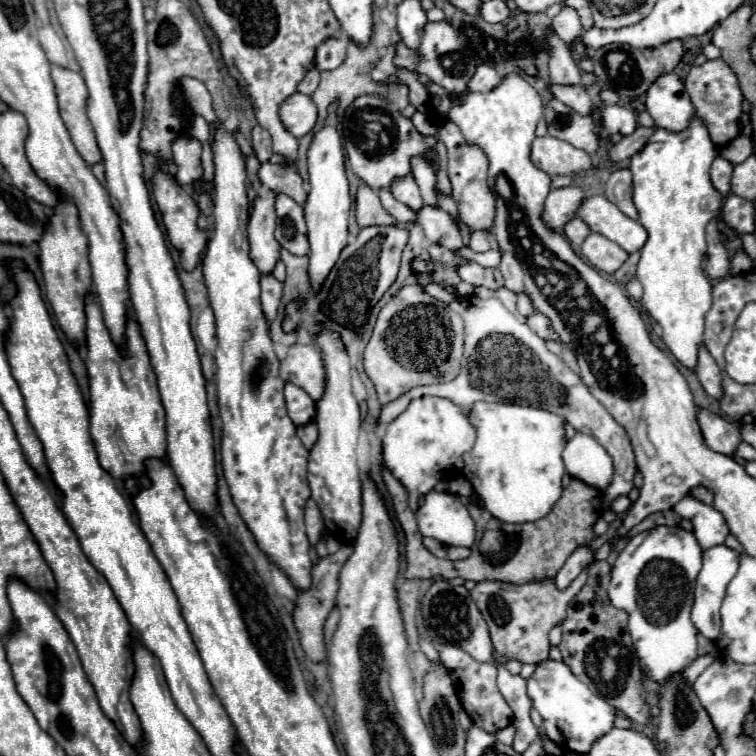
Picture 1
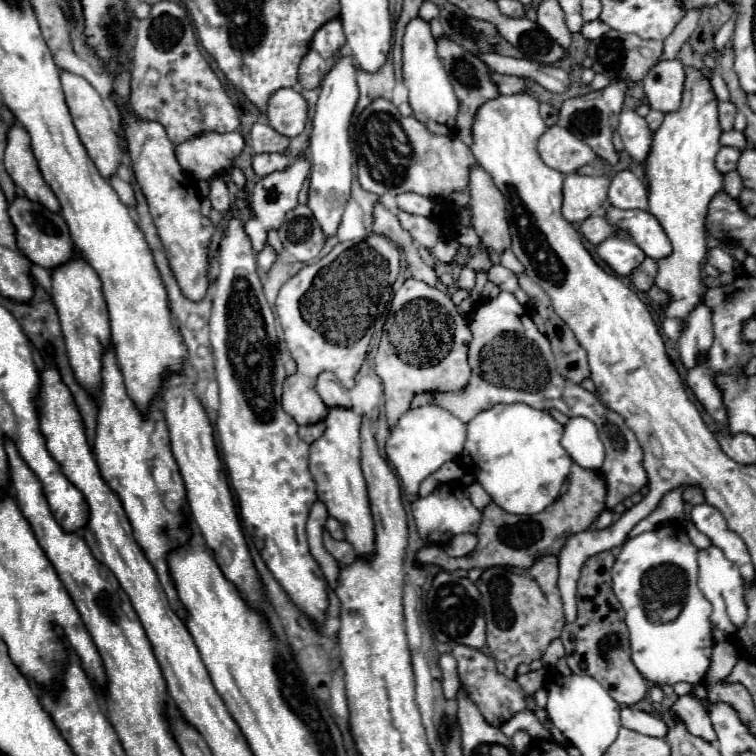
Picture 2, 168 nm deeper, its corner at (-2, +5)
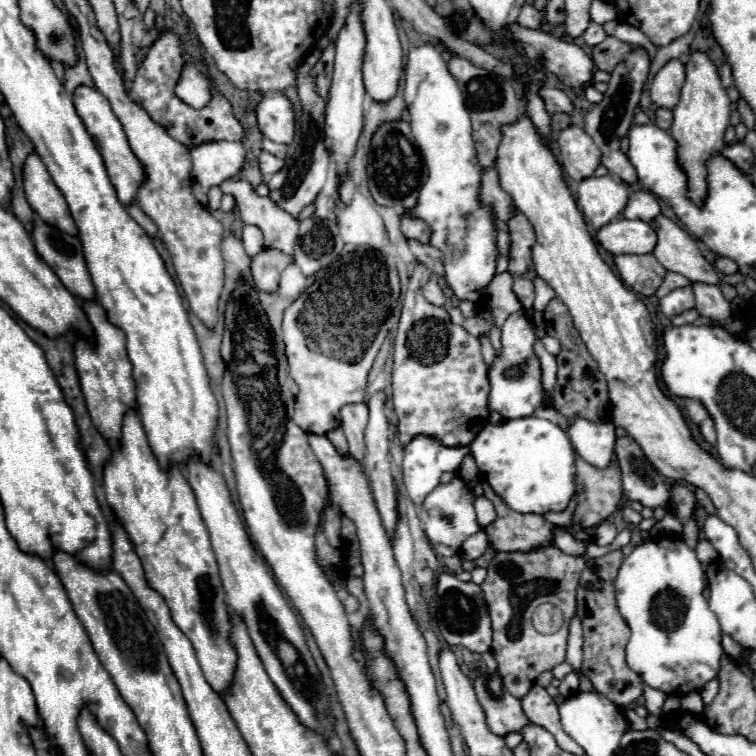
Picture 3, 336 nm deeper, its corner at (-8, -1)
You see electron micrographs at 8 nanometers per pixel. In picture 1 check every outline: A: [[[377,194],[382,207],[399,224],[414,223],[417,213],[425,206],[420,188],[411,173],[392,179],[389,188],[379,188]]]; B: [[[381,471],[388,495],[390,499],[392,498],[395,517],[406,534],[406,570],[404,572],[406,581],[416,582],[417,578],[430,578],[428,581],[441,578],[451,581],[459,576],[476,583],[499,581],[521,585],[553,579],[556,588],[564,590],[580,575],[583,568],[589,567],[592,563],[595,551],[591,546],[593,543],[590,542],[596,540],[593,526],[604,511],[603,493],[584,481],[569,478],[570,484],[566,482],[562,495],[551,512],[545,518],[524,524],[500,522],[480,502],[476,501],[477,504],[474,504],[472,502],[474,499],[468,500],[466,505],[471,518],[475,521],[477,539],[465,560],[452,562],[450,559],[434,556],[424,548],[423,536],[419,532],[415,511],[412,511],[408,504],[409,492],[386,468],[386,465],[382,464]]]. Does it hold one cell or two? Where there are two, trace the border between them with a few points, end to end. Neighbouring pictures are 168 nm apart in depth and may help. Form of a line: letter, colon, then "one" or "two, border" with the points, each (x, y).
A: two, border (389, 188), (389, 191), (397, 199), (417, 212)
B: two, border (590, 546), (578, 547), (565, 560), (555, 573), (553, 579)

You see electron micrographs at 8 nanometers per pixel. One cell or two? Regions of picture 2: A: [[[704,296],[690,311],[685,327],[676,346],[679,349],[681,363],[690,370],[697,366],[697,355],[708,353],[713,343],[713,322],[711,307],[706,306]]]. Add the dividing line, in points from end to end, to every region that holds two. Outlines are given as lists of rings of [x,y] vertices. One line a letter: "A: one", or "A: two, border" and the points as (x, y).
A: one

